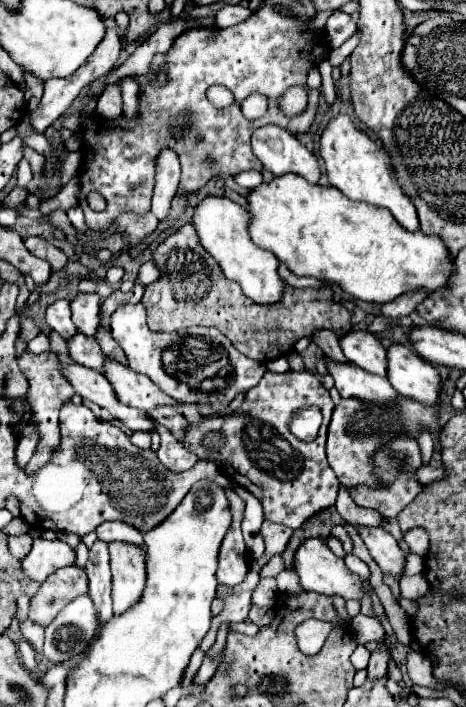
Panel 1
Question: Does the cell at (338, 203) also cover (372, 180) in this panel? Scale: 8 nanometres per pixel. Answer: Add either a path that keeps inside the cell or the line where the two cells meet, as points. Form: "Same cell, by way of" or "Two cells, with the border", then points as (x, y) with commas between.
Two cells, with the border (331, 185), (341, 190), (349, 199), (364, 201), (365, 203), (375, 204), (377, 207), (387, 208), (396, 219), (396, 222), (402, 226)

